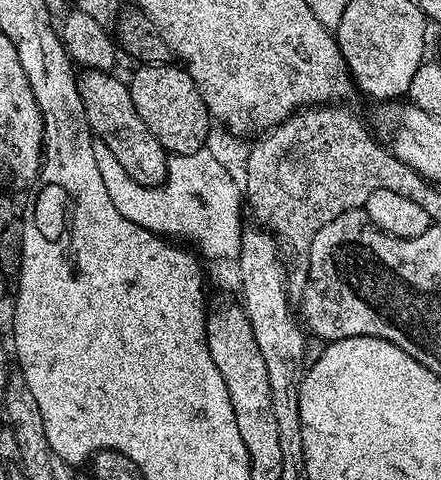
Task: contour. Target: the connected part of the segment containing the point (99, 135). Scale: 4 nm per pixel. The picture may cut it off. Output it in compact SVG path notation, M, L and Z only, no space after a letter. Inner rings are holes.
M83 69L77 75L78 91L80 100L84 104L86 123L90 125L91 135L105 149L110 150L116 160L120 160L120 168L124 168L124 172L128 172L128 176L132 176L132 180L136 180L142 186L160 186L166 178L168 151L160 144L160 140L156 140L156 136L152 136L152 132L148 132L148 124L144 124L144 120L140 120L140 112L136 112L136 104L132 104L129 85L123 79L121 82L116 75L117 73L105 70L88 69Z

